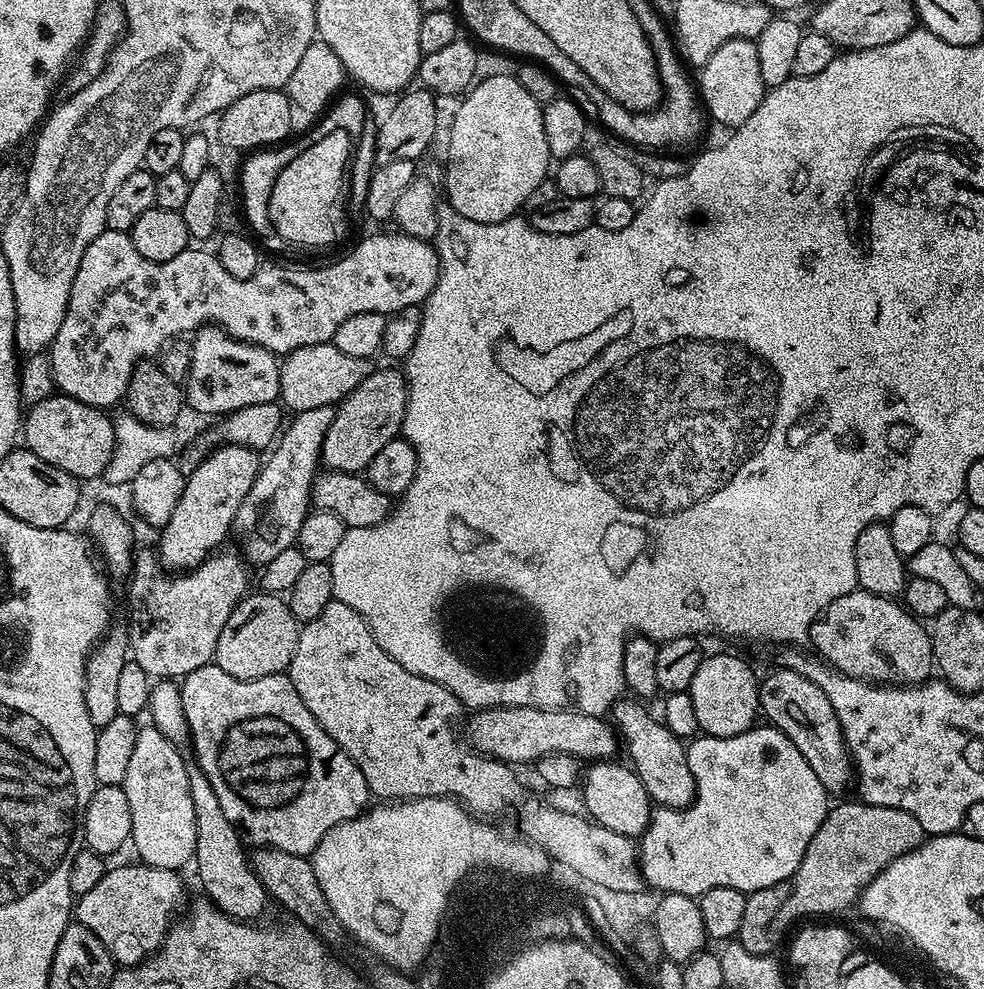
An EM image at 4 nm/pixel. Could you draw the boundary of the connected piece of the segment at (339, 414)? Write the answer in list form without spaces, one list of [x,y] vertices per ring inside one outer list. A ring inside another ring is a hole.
[[[377,367],[353,392],[345,396],[338,404],[334,414],[334,422],[330,422],[330,430],[326,430],[326,442],[320,455],[323,467],[333,472],[363,473],[368,464],[386,446],[386,442],[397,439],[404,427],[404,415],[408,409],[408,378],[403,371],[396,368]]]

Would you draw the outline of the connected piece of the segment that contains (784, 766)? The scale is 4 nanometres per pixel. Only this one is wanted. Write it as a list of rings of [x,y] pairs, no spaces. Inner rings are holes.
[[[753,726],[748,731],[733,736],[697,735],[687,745],[686,755],[696,796],[687,806],[660,806],[653,811],[648,828],[638,840],[640,873],[644,876],[645,885],[649,889],[657,888],[657,893],[660,894],[673,892],[699,898],[702,894],[706,894],[706,890],[714,890],[714,886],[730,886],[734,890],[749,894],[789,880],[798,870],[798,866],[806,854],[807,846],[810,845],[810,840],[814,838],[814,834],[817,834],[818,828],[822,825],[830,809],[830,801],[828,802],[830,793],[822,786],[822,782],[818,782],[818,774],[814,774],[814,770],[810,770],[810,762],[806,762],[806,758],[802,758],[802,750],[798,750],[798,746],[794,746],[794,742],[790,742],[790,738],[786,738],[786,734],[782,734],[776,728]]]

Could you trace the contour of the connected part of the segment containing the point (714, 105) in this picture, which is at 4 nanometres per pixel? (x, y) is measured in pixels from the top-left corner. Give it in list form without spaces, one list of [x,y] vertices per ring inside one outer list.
[[[755,40],[722,42],[698,72],[698,95],[713,121],[738,125],[746,122],[762,102],[766,89],[762,70],[758,70],[758,50]]]

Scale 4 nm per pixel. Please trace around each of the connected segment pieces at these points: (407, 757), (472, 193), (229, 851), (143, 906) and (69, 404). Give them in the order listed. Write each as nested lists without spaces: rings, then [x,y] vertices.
[[[332,599],[326,606],[326,610],[322,610],[322,614],[318,614],[318,618],[303,621],[298,634],[298,646],[294,646],[294,658],[290,658],[290,666],[286,674],[290,678],[290,682],[294,682],[294,690],[298,690],[298,698],[302,698],[302,702],[306,702],[306,710],[310,710],[310,714],[314,714],[314,718],[322,726],[322,730],[326,730],[326,734],[330,734],[330,738],[334,738],[334,742],[338,742],[338,746],[342,750],[346,750],[346,754],[358,766],[358,770],[362,770],[368,783],[369,793],[373,797],[380,796],[376,798],[384,802],[403,802],[421,800],[431,796],[446,796],[463,804],[473,816],[481,818],[493,818],[492,816],[498,815],[499,812],[506,811],[519,798],[520,780],[512,773],[515,772],[513,765],[504,764],[501,760],[494,760],[491,756],[481,756],[462,740],[460,744],[459,738],[456,737],[456,719],[459,718],[460,711],[462,711],[460,699],[450,690],[446,690],[446,686],[442,686],[438,682],[430,682],[430,678],[410,674],[410,670],[402,670],[402,666],[398,666],[398,662],[394,662],[394,658],[390,658],[390,654],[386,654],[386,650],[382,650],[382,646],[378,646],[366,621],[357,612],[350,610],[350,606],[346,606],[342,601]]]
[[[515,75],[488,76],[482,80],[473,83],[452,116],[452,125],[448,128],[448,169],[444,172],[444,188],[452,203],[449,204],[451,211],[462,214],[462,218],[470,218],[470,222],[493,224],[513,219],[519,213],[516,211],[527,205],[530,194],[534,194],[535,188],[549,175],[550,157],[542,105],[522,90]]]
[[[194,758],[185,759],[186,778],[190,782],[190,802],[194,802],[194,822],[196,823],[196,854],[194,869],[200,875],[200,884],[209,901],[221,908],[234,920],[256,922],[261,918],[264,907],[270,904],[270,897],[262,882],[252,872],[249,853],[242,843],[236,827],[226,818],[210,778],[202,772]]]
[[[135,863],[124,864],[121,868],[109,867],[102,882],[82,894],[74,904],[75,919],[98,936],[98,942],[106,946],[113,961],[120,966],[141,964],[152,953],[160,951],[177,915],[175,912],[185,907],[184,884],[179,871]]]
[[[53,394],[27,409],[22,420],[22,444],[27,451],[38,454],[42,462],[50,462],[50,466],[58,466],[58,470],[66,470],[66,474],[87,482],[95,476],[103,477],[114,454],[114,420],[103,408],[86,406],[63,394]]]

